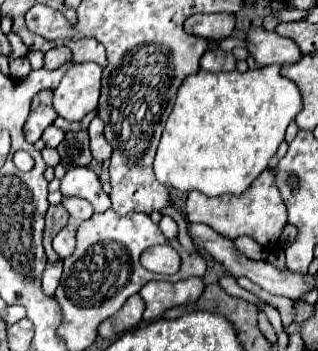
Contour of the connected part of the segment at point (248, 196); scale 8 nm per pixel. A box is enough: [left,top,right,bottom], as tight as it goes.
[186,170,286,250]

